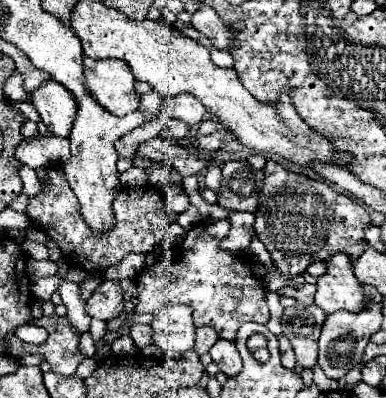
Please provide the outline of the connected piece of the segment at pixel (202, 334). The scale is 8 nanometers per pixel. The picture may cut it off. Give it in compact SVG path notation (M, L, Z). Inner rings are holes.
M203 326L203 328L197 328L197 338L195 338L195 352L201 356L201 354L207 354L211 350L211 346L215 344L215 340L219 340L219 336L215 334L215 330Z

